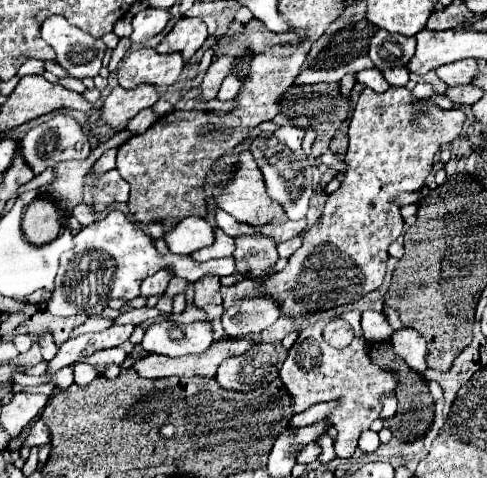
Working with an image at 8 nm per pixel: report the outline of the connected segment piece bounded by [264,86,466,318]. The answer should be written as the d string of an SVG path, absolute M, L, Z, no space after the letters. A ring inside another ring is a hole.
M390 86L382 94L364 88L350 120L348 130L350 142L348 152L344 156L348 170L344 174L344 182L334 194L328 196L322 208L322 218L310 230L304 232L304 242L298 248L298 252L290 256L286 268L282 272L276 272L264 284L264 290L280 302L282 314L300 318L322 308L356 302L382 284L388 260L386 250L394 240L398 240L404 226L400 206L396 206L392 198L400 192L418 192L420 188L424 188L424 180L432 170L436 152L440 150L442 144L452 142L454 138L460 136L464 120L466 116L462 110L458 108L442 110L440 106L428 100L414 98L408 88Z

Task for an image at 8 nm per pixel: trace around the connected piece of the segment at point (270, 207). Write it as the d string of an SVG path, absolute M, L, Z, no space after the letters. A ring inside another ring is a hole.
M240 152L238 154L238 164L236 164L232 176L224 184L214 184L214 196L212 198L214 198L218 208L228 212L238 222L246 222L250 226L262 226L266 222L286 222L288 220L284 210L278 208L278 202L274 202L266 194L262 174L260 174L260 170L258 170L250 152Z

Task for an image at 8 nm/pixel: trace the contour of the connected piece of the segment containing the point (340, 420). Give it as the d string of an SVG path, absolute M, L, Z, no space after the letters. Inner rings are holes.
M360 310L344 312L340 318L348 320L354 330L354 340L348 348L332 348L322 338L322 328L328 320L318 320L300 330L294 346L288 350L288 356L280 368L280 380L286 384L288 392L294 396L294 410L304 412L316 402L330 402L334 398L340 400L338 408L328 414L328 420L338 430L334 440L334 452L338 458L350 458L356 450L360 432L368 430L370 424L380 416L380 394L394 392L396 378L388 372L372 364L364 350L364 334L360 328Z

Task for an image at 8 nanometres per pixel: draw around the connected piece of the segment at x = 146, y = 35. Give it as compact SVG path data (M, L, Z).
M146 8L146 10L140 10L138 14L134 14L134 18L132 18L134 32L130 34L132 44L142 44L142 42L150 40L152 36L156 36L158 32L162 32L168 18L170 18L168 10L156 10L156 8Z

